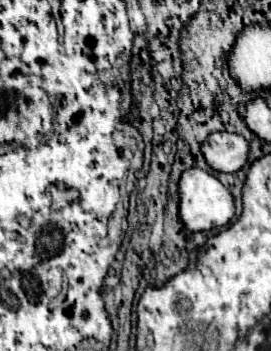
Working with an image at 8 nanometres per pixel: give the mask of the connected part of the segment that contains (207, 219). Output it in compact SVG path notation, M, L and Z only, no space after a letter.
M189 168L181 174L179 194L181 194L179 218L193 232L197 232L197 230L207 232L207 230L213 230L213 228L227 226L229 220L235 214L235 200L231 196L231 192L213 174L205 172L201 168Z

